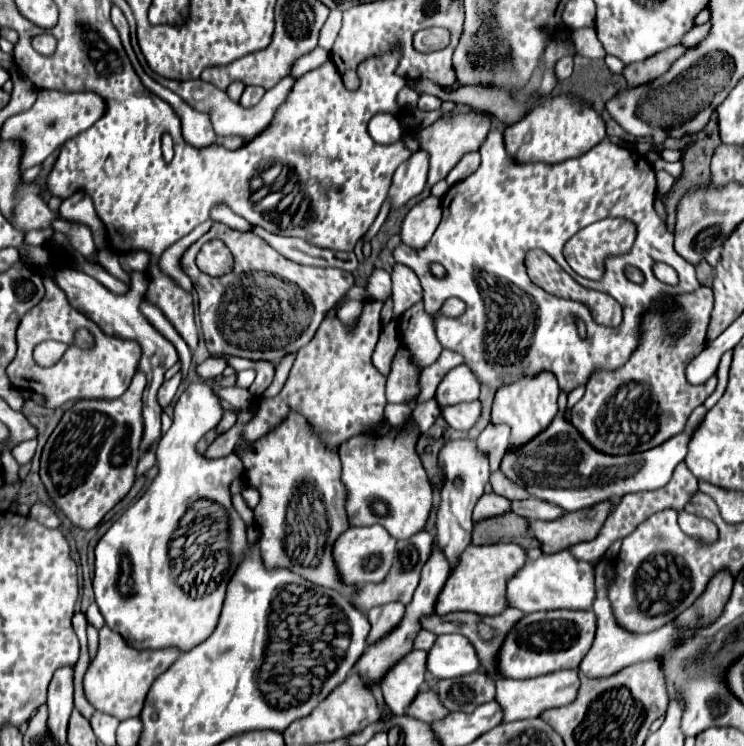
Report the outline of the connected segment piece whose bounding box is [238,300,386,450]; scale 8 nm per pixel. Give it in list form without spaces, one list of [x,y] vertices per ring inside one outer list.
[[[366,302],[364,314],[354,332],[344,330],[338,318],[326,318],[316,336],[298,350],[290,376],[280,394],[258,400],[252,420],[244,424],[240,432],[238,446],[250,446],[254,440],[274,430],[276,424],[284,422],[290,412],[302,414],[328,450],[336,450],[342,440],[352,436],[376,436],[376,426],[384,422],[386,406],[386,378],[372,364],[372,352],[382,330],[380,310],[380,302]]]

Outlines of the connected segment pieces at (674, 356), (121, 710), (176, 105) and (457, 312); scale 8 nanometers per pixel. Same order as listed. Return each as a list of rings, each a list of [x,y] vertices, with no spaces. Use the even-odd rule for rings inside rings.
[[[702,286],[692,294],[660,300],[656,304],[658,310],[650,312],[646,322],[642,322],[642,342],[632,358],[620,370],[592,374],[586,384],[586,394],[572,408],[572,422],[594,448],[606,454],[630,454],[654,448],[678,434],[690,412],[704,404],[704,400],[714,392],[716,376],[702,386],[690,386],[684,376],[686,364],[706,348],[706,330],[712,316],[712,304],[714,294],[708,286]],[[670,302],[684,306],[692,318],[690,330],[680,338],[674,338],[666,330],[664,320],[660,320],[662,306]]]
[[[102,626],[98,652],[92,658],[82,680],[84,696],[98,712],[106,712],[110,716],[116,716],[118,720],[134,718],[140,714],[152,682],[162,672],[166,672],[178,656],[180,650],[176,650],[176,646],[170,646],[166,650],[136,650],[134,646],[128,646],[128,642],[120,638],[120,634],[108,630],[108,626]]]
[[[140,72],[140,78],[142,78],[142,84],[150,92],[154,92],[162,100],[166,100],[176,110],[176,114],[182,118],[182,136],[184,136],[184,140],[190,146],[194,146],[194,148],[208,148],[212,144],[218,144],[218,146],[224,146],[228,150],[236,150],[236,148],[242,146],[240,138],[236,138],[236,136],[218,136],[212,130],[212,124],[210,124],[206,114],[196,112],[194,108],[190,108],[182,98],[178,98],[174,92],[170,92],[164,86],[160,86],[158,82],[154,82],[148,74]]]
[[[452,297],[443,304],[441,314],[447,317],[459,317],[464,314],[465,310],[465,303],[458,298]]]

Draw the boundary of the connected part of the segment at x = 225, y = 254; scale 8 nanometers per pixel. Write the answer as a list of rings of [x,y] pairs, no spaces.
[[[210,240],[200,248],[196,264],[208,276],[224,276],[232,270],[234,261],[224,242],[220,244],[218,240]]]

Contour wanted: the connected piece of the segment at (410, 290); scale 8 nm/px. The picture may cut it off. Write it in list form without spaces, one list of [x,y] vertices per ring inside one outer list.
[[[394,264],[392,270],[392,320],[396,320],[404,310],[422,300],[422,286],[416,272],[404,264]]]

